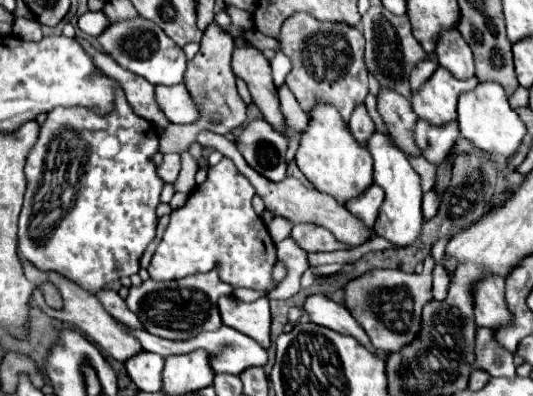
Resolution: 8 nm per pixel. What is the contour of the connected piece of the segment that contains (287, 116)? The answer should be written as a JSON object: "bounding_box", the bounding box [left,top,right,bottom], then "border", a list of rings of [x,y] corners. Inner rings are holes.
{"bounding_box":[278,86,308,138],"border":[[[284,86],[278,90],[278,96],[280,96],[280,112],[284,114],[284,128],[286,128],[284,136],[292,138],[294,134],[300,134],[306,128],[308,114],[294,100],[294,94]]]}

